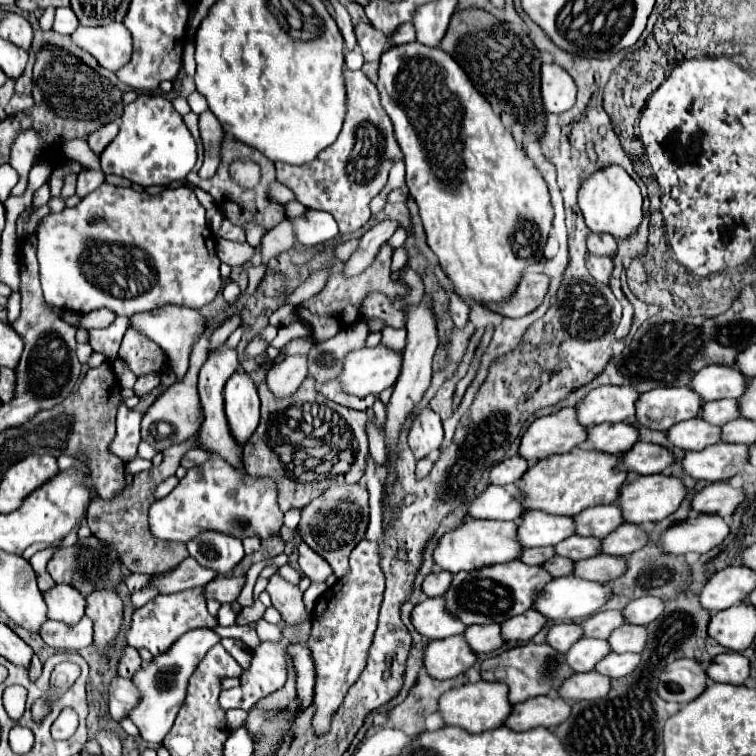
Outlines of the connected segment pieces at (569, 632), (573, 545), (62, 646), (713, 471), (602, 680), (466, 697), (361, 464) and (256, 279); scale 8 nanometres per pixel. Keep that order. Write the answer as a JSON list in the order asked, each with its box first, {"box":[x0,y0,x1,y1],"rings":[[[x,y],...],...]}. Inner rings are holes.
[{"box":[547,624,581,652],"rings":[[[553,624],[547,632],[547,644],[557,652],[565,652],[581,638],[581,628],[577,624]]]},{"box":[555,534,601,562],"rings":[[[573,534],[555,546],[555,554],[569,558],[573,562],[591,558],[591,556],[601,554],[601,540],[599,538],[583,538],[583,536]]]},{"box":[39,616,93,650],"rings":[[[83,616],[75,626],[47,620],[39,630],[43,642],[57,650],[79,650],[93,642],[93,620]]]},{"box":[681,444,747,482],"rings":[[[713,444],[699,452],[685,452],[681,466],[683,472],[695,480],[719,482],[735,476],[743,464],[747,462],[747,446],[745,444]]]},{"box":[557,672,611,702],"rings":[[[585,672],[585,674],[573,674],[569,676],[559,688],[557,696],[565,702],[577,702],[577,700],[595,700],[601,696],[607,696],[611,688],[611,680],[599,672]]]},{"box":[439,680,511,734],"rings":[[[479,680],[475,684],[463,684],[459,688],[451,688],[439,698],[439,714],[443,716],[445,726],[459,726],[469,734],[493,730],[505,722],[509,716],[511,704],[507,700],[507,688],[501,682],[485,682]]]},{"box":[243,376,367,512],"rings":[[[307,376],[299,390],[293,396],[277,398],[269,392],[267,382],[257,384],[257,392],[261,398],[261,422],[249,442],[243,446],[243,464],[251,476],[273,476],[277,480],[279,504],[281,510],[287,512],[291,508],[303,508],[313,498],[317,498],[331,482],[359,482],[365,472],[365,456],[367,456],[367,434],[365,422],[367,414],[351,408],[343,408],[337,404],[325,404],[319,400],[315,392],[315,378]]]},{"box":[245,264,266,296],"rings":[[[262,264],[259,267],[247,267],[246,271],[248,272],[249,285],[247,286],[247,290],[245,290],[245,294],[247,296],[251,296],[253,292],[255,292],[257,286],[262,280],[264,273],[266,270],[266,265]]]}]

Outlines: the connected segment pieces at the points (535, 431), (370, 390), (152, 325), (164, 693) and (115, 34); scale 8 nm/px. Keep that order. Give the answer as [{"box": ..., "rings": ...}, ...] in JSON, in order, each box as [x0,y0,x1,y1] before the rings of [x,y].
[{"box":[519,408,585,460],"rings":[[[561,408],[529,424],[519,444],[519,456],[525,460],[545,460],[553,454],[565,454],[583,442],[585,428],[577,424],[575,408]]]},{"box":[337,346,401,396],"rings":[[[385,346],[353,350],[343,358],[337,382],[351,396],[379,396],[381,390],[395,384],[401,370],[401,354]]]},{"box":[129,306,205,382],"rings":[[[161,306],[161,308],[149,310],[149,312],[129,316],[129,328],[131,330],[157,342],[163,348],[163,352],[169,358],[169,366],[177,376],[177,382],[181,382],[185,372],[187,372],[189,348],[193,348],[193,340],[197,338],[197,332],[201,332],[201,324],[205,324],[205,318],[197,310],[185,308],[185,306]]]},{"box":[129,628,221,744],"rings":[[[197,628],[193,632],[185,632],[185,636],[181,636],[181,640],[177,640],[177,644],[173,644],[165,654],[159,654],[151,662],[141,664],[141,668],[133,676],[133,686],[139,690],[141,700],[129,712],[129,718],[139,728],[139,734],[143,740],[155,742],[155,744],[163,742],[165,734],[169,732],[169,728],[175,722],[179,708],[183,706],[189,676],[195,672],[197,664],[203,660],[207,650],[211,646],[215,646],[219,640],[221,638],[213,630]]]},{"box":[71,22,131,70],"rings":[[[121,22],[107,26],[79,26],[71,38],[107,70],[117,70],[129,62],[131,36]]]}]

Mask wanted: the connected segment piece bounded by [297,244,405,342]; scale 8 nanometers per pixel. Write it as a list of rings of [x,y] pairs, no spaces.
[[[383,244],[381,252],[377,254],[377,260],[361,276],[355,276],[353,280],[341,280],[341,262],[333,264],[333,272],[331,272],[331,278],[329,278],[325,290],[319,292],[315,298],[311,298],[311,300],[303,302],[301,306],[297,306],[299,318],[303,322],[311,324],[315,338],[319,338],[323,342],[323,340],[335,336],[341,328],[347,328],[353,322],[357,322],[361,300],[373,290],[383,292],[389,298],[397,298],[397,296],[405,294],[405,288],[399,282],[391,280],[391,268],[389,268],[391,266],[391,254],[393,254],[393,250],[389,248],[389,244]]]

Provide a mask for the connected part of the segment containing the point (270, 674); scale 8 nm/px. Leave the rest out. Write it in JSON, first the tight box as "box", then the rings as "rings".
{"box":[219,628,297,710],"rings":[[[283,628],[285,630],[285,638],[281,642],[261,642],[253,652],[251,652],[251,664],[249,668],[243,670],[241,674],[241,686],[237,688],[231,688],[231,690],[225,690],[221,692],[219,696],[219,704],[223,710],[229,710],[229,708],[243,708],[243,710],[249,710],[251,706],[255,706],[255,702],[259,702],[261,698],[269,696],[271,692],[283,688],[285,680],[287,680],[287,664],[285,664],[285,648],[297,640],[293,638],[293,634],[289,634],[291,628]]]}

